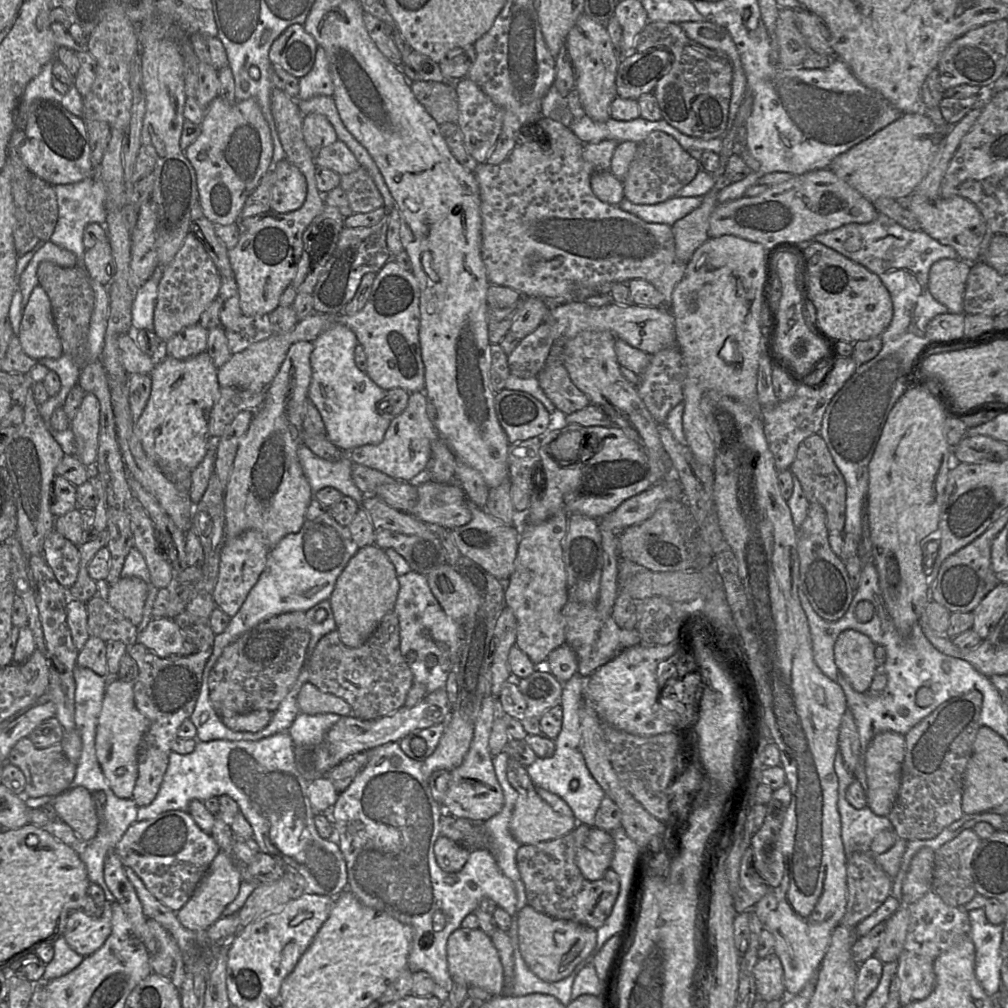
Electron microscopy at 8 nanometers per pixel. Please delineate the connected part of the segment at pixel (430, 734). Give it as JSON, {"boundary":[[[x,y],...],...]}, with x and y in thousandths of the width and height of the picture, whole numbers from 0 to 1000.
{"boundary":[[[441,717],[411,725],[396,735],[399,745],[407,752],[420,756],[432,745],[440,726]]]}

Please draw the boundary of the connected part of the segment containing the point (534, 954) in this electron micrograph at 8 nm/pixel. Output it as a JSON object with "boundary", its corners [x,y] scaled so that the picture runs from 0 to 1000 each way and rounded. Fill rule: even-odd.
{"boundary":[[[523,897],[514,905],[514,932],[523,959],[536,971],[553,974],[565,967],[587,944],[591,938],[591,923],[569,914],[546,910]]]}

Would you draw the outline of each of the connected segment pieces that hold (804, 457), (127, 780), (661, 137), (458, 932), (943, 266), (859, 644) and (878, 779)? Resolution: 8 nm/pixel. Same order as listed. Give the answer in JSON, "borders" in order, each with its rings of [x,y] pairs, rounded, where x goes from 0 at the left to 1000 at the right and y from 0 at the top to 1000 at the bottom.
{"borders":[[[[813,431],[806,432],[794,439],[783,466],[793,476],[803,499],[812,499],[818,505],[821,528],[837,530],[839,479]]],[[[119,673],[108,679],[97,713],[94,743],[100,764],[111,785],[118,792],[131,792],[137,770],[136,742],[148,721],[149,715],[134,700],[132,680]]],[[[646,131],[636,142],[618,179],[619,196],[629,202],[652,202],[671,194],[684,183],[694,169],[694,160],[688,158],[664,133]]],[[[475,921],[452,922],[443,933],[444,963],[449,975],[475,979],[488,988],[499,986],[499,960],[486,930]]],[[[934,257],[925,263],[921,287],[927,297],[940,306],[940,311],[956,311],[955,296],[964,263],[953,257]]],[[[846,624],[837,625],[829,634],[828,659],[850,687],[860,686],[868,670],[868,643],[861,631]]],[[[887,725],[870,728],[861,739],[858,752],[860,799],[870,810],[880,810],[890,793],[897,749],[898,730]]]]}

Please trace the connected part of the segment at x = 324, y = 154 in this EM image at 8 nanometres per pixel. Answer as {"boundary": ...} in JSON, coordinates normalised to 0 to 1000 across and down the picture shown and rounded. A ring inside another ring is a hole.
{"boundary":[[[337,139],[312,152],[312,162],[336,175],[353,170],[357,163],[343,143]]]}

